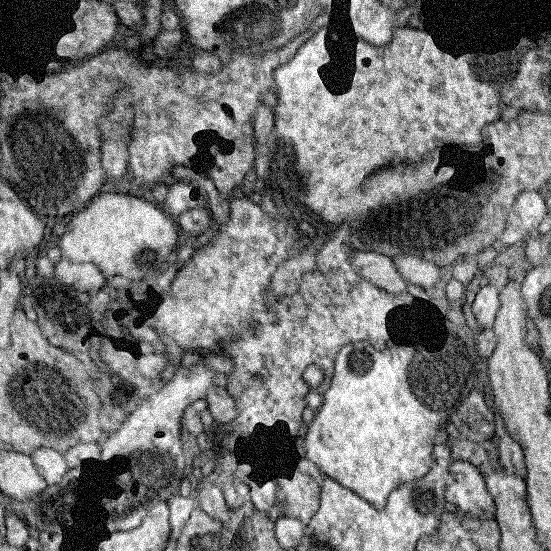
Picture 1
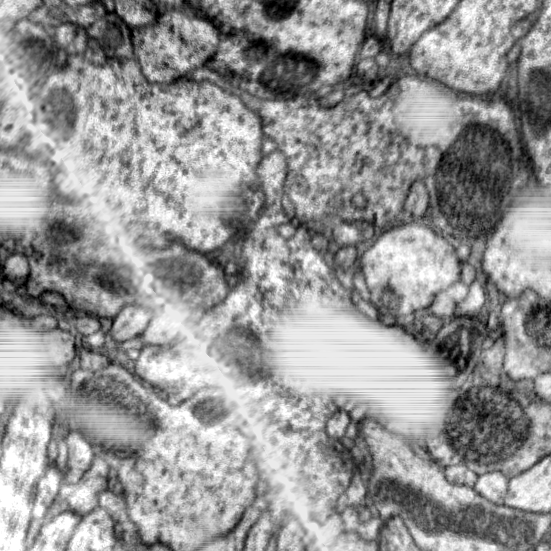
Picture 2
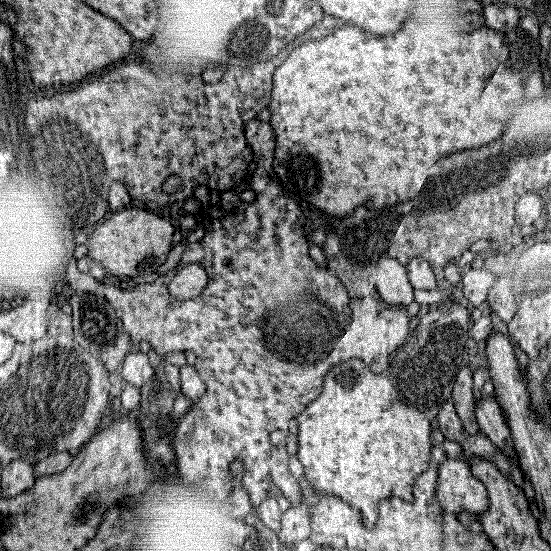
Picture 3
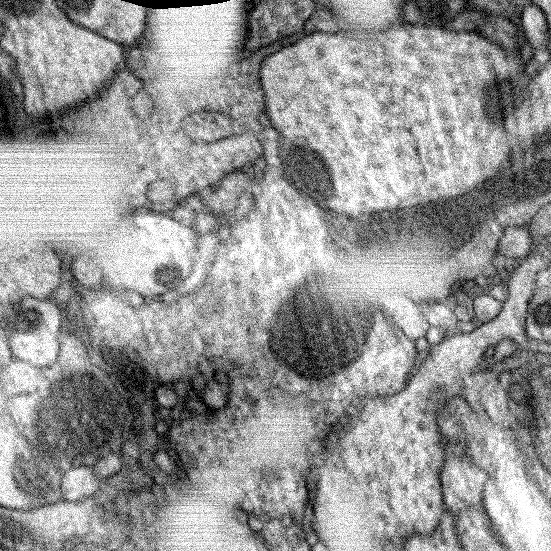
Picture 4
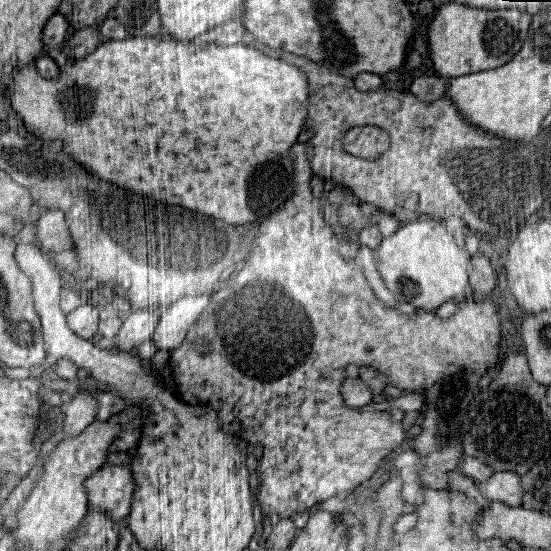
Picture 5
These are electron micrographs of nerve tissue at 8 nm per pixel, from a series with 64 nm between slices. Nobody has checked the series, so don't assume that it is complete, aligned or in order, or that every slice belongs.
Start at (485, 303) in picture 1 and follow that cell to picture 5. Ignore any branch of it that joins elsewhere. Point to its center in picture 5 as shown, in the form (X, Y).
(84, 320)

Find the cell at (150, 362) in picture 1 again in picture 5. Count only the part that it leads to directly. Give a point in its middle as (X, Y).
(410, 402)

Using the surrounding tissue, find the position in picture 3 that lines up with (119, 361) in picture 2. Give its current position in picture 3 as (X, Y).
(424, 313)

